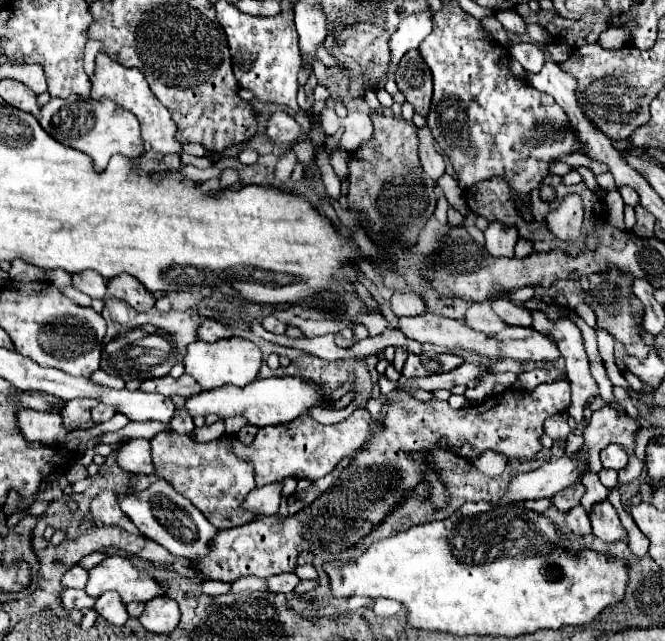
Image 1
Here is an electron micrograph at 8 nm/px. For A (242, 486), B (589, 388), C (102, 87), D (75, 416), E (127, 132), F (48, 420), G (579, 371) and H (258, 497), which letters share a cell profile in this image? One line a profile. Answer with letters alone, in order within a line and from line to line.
A
B G
C
D
E
F
H

